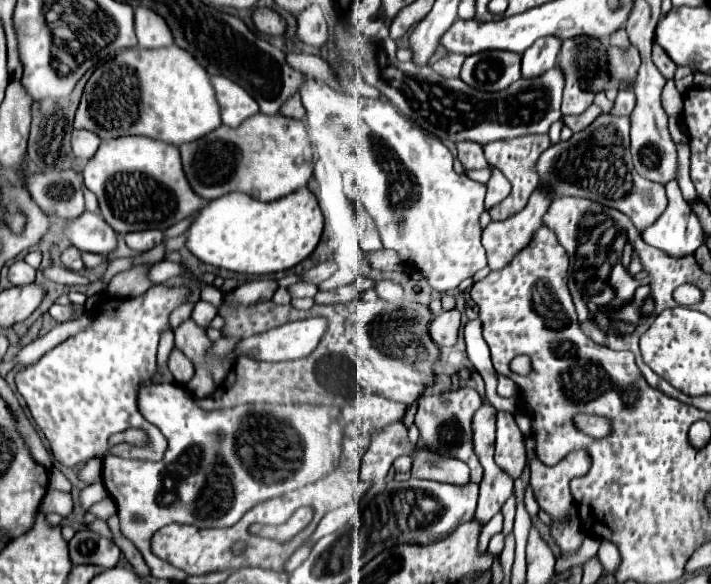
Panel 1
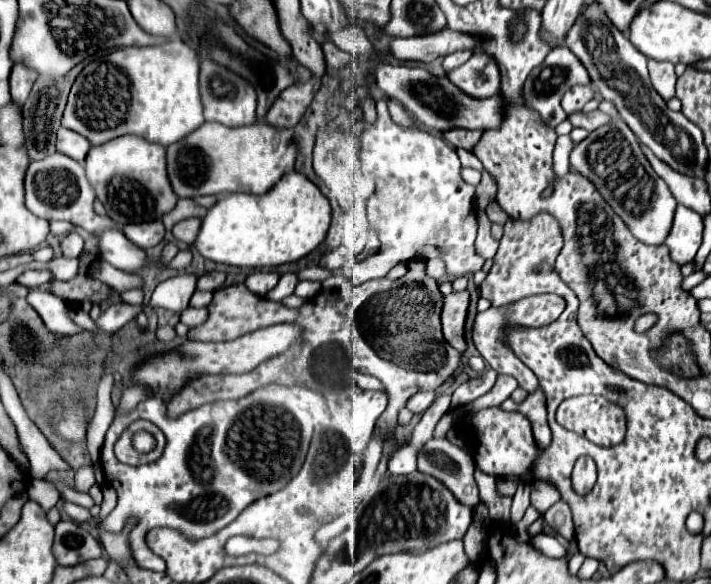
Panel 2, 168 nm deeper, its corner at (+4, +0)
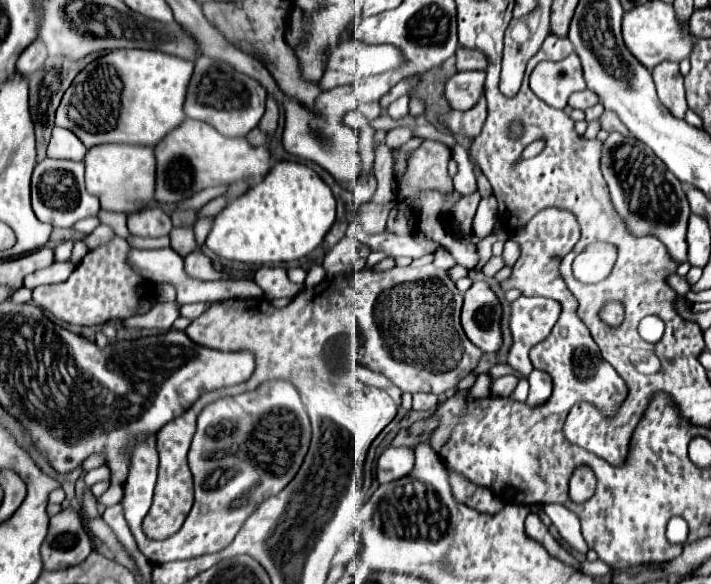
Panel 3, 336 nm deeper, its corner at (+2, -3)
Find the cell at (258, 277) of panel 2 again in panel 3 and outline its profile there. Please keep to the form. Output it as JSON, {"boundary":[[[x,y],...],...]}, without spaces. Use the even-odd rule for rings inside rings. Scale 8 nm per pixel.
{"boundary":[[[261,267],[255,273],[253,281],[265,291],[267,299],[275,299],[275,297],[293,299],[301,291],[301,285],[291,283],[283,267]]]}

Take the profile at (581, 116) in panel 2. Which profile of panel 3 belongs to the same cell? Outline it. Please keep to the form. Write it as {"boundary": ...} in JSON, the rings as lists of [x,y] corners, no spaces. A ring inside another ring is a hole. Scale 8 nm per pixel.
{"boundary":[[[605,111],[603,117],[601,117],[601,123],[603,123],[603,129],[607,129],[607,131],[619,131],[625,137],[631,137],[629,129],[623,125],[623,121],[613,111]]]}

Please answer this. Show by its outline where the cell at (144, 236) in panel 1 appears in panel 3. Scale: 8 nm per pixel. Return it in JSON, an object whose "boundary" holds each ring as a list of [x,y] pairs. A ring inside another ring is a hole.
{"boundary":[[[159,207],[143,209],[127,215],[127,227],[131,235],[137,237],[161,237],[161,235],[169,235],[173,229],[171,217]]]}

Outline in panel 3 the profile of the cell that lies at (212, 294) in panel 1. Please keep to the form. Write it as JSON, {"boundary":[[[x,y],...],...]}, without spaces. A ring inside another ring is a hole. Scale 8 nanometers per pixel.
{"boundary":[[[201,217],[201,219],[195,221],[195,237],[197,237],[199,247],[203,247],[205,237],[209,233],[209,229],[211,229],[211,223],[213,223],[213,217]]]}

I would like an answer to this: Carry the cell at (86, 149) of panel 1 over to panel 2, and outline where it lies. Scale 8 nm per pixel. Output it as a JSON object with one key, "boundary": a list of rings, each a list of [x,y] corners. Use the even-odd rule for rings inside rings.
{"boundary":[[[59,128],[57,134],[57,150],[77,162],[83,162],[87,152],[91,148],[91,142],[87,142],[87,138],[83,138],[81,134],[75,134],[73,130],[67,128]]]}

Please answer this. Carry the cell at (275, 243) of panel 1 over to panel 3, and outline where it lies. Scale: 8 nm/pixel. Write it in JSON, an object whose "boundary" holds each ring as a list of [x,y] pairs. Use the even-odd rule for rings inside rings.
{"boundary":[[[277,161],[273,169],[247,193],[231,201],[213,221],[205,245],[219,257],[241,263],[273,265],[311,253],[335,221],[335,197],[321,177],[307,165]]]}

